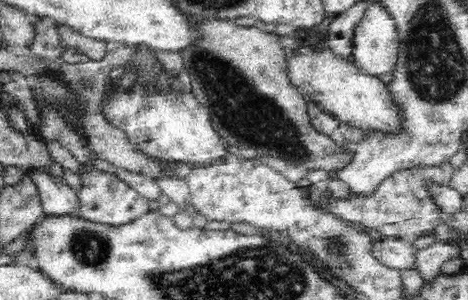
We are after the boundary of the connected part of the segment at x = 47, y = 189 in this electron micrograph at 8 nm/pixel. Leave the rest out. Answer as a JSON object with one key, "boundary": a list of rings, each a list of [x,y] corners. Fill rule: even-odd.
{"boundary":[[[32,171],[28,174],[38,187],[44,216],[80,218],[82,203],[79,191],[75,191],[63,179],[56,179],[46,172]]]}

